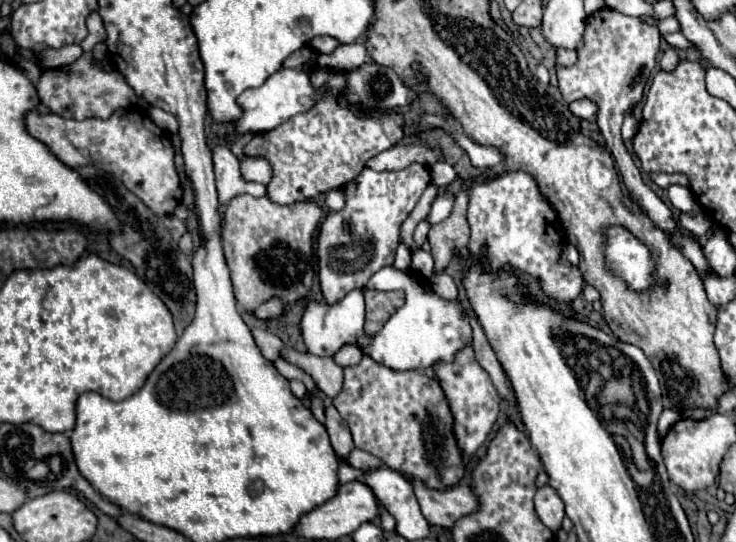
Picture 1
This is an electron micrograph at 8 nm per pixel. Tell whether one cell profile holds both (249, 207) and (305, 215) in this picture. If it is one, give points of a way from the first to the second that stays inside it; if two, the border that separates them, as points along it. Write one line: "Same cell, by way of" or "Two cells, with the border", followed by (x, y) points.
Same cell, by way of (275, 230)

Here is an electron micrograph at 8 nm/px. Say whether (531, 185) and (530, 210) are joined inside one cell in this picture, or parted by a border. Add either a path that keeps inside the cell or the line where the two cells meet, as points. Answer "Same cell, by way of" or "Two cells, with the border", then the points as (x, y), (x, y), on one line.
Same cell, by way of (535, 197)

